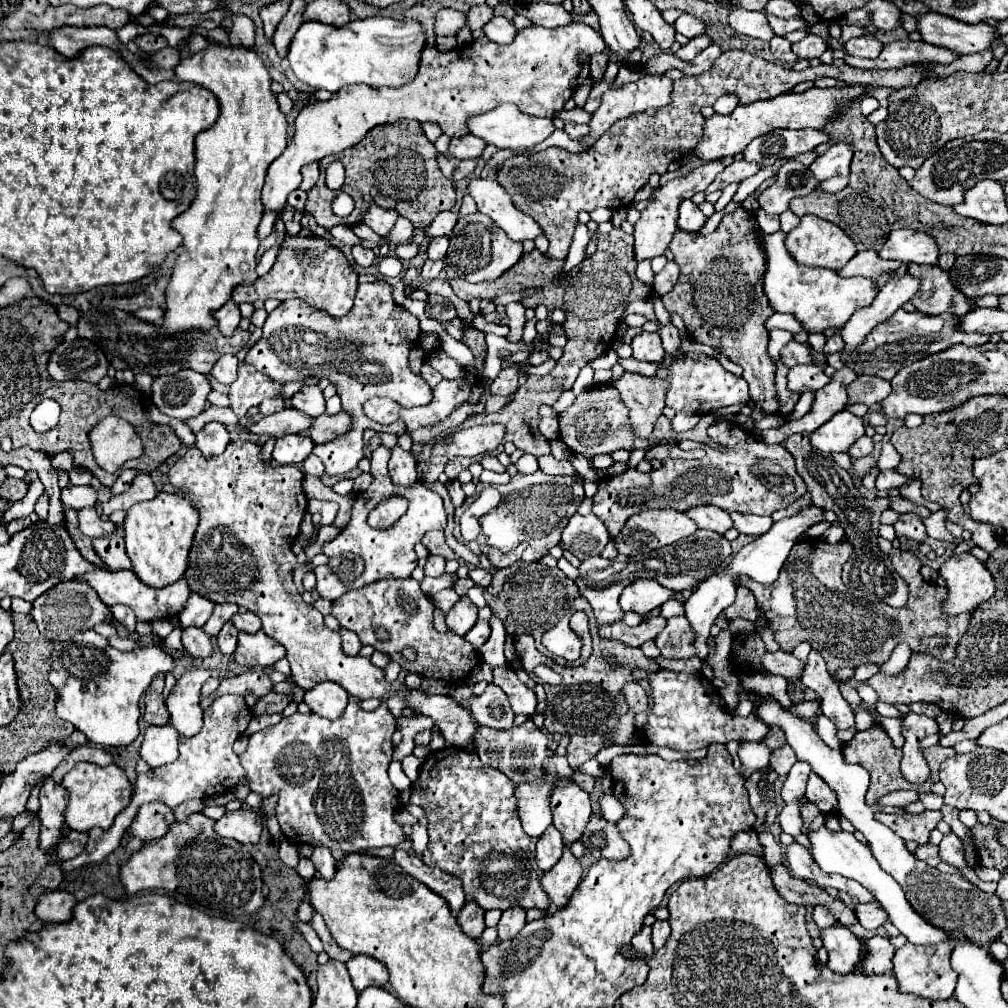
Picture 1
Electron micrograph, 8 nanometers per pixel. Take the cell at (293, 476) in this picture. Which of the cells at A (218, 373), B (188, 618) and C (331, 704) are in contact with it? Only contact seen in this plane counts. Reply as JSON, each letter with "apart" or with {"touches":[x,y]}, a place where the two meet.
{"A":"apart","B":{"touches":[203,596]},"C":{"touches":[332,683]}}

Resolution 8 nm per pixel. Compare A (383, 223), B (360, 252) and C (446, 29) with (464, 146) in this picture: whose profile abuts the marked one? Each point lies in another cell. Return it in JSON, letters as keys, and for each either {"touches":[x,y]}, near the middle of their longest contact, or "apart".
{"A":"apart","B":"apart","C":"apart"}

